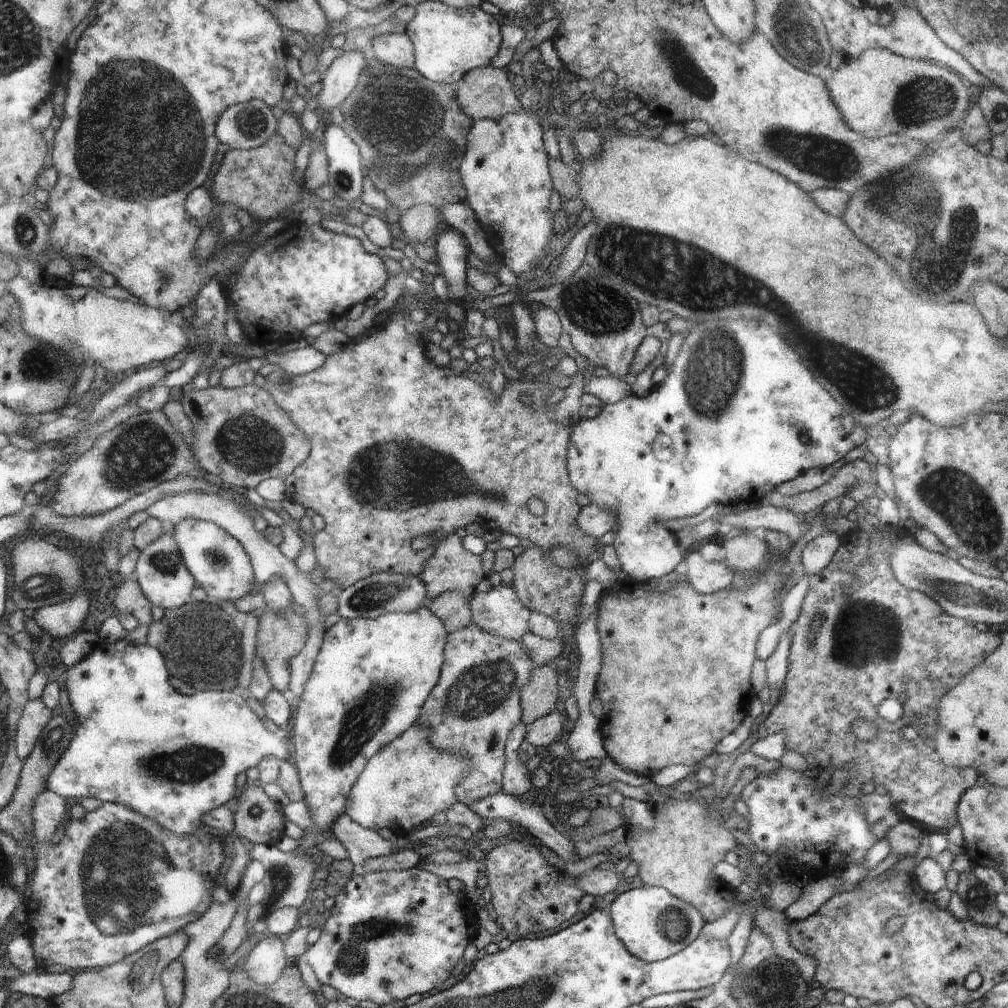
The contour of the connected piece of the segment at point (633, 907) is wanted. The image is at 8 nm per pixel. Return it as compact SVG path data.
M640 886L620 894L608 910L618 940L633 956L646 962L668 959L684 951L702 932L705 920L702 913L685 900L675 897L665 888Z

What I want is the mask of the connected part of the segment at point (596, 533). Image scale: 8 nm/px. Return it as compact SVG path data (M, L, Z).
M590 503L581 508L576 523L585 533L600 540L617 526L617 512Z

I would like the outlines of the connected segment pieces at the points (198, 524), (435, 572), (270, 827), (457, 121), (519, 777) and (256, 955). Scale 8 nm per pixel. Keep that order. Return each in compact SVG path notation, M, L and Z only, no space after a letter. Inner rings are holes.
M189 519L176 530L185 562L197 579L198 586L208 594L208 601L217 604L220 600L236 600L251 592L252 566L242 544L220 525L213 521Z
M456 534L442 537L431 548L433 557L426 564L425 571L420 577L426 584L427 598L434 599L444 592L466 593L469 597L478 592L490 592L493 586L489 582L489 577L482 569L481 558L466 551L462 545L462 539Z
M262 786L242 790L234 812L234 835L265 845L276 845L283 836L286 820L282 805L272 801Z
M366 58L366 68L362 70L356 88L340 106L343 121L341 127L350 140L361 148L370 176L376 188L385 195L389 204L399 215L415 204L454 204L466 198L464 181L461 179L461 163L468 147L468 130L472 130L472 120L458 105L455 85L435 83L422 76L415 68L396 70L374 58Z
M519 724L510 734L506 744L504 788L502 791L514 797L521 797L536 784L531 778L525 762L519 756L519 747L525 740L526 734L526 726Z
M266 934L258 941L254 949L249 953L241 967L250 980L256 984L274 984L286 967L286 952L284 952L284 938L276 938Z

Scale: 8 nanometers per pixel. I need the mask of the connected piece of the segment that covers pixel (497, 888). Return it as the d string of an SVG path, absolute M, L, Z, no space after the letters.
M506 841L503 845L498 844L490 850L482 865L488 878L487 887L490 888L492 905L496 911L496 923L506 933L516 936L528 936L528 934L540 934L546 930L556 930L561 924L572 920L578 914L578 902L585 895L575 878L565 872L551 866L546 862L539 848L529 843L520 841Z

